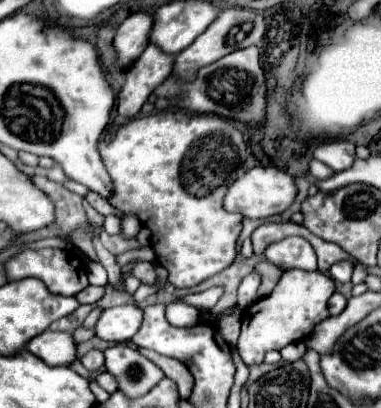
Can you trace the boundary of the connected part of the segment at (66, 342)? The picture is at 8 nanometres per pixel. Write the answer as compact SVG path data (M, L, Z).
M45 330L29 340L27 350L41 358L47 366L69 366L77 358L77 344L71 332Z

